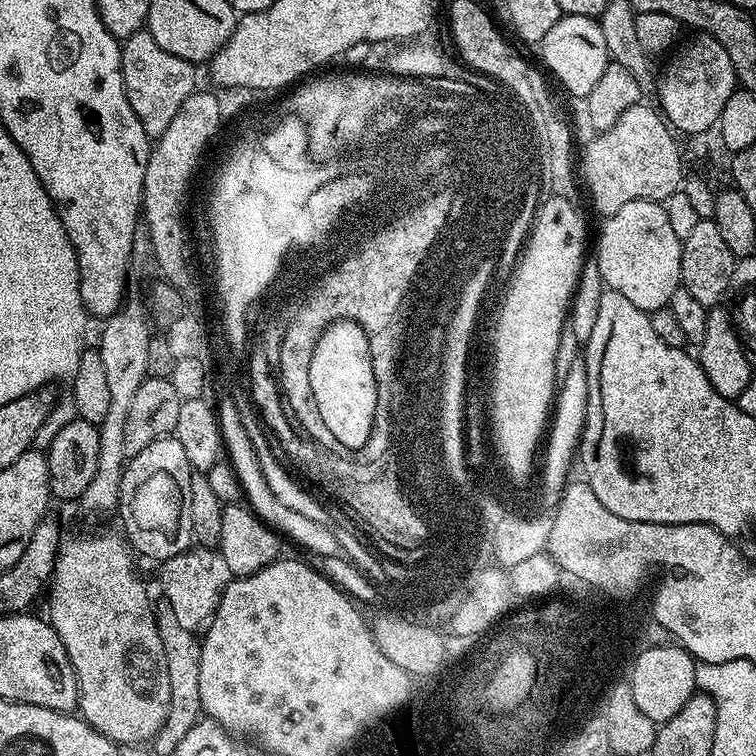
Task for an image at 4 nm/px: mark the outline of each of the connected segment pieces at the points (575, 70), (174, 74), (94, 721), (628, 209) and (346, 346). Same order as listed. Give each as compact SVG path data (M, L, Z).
M561 15L558 22L550 29L550 34L539 44L538 52L544 59L544 64L556 75L556 80L572 96L586 98L590 90L602 78L602 70L610 62L606 50L606 38L602 35L599 19L590 16Z
M141 30L127 37L120 50L122 62L122 82L126 86L126 98L138 114L138 122L142 122L142 130L146 130L149 141L155 142L159 136L166 134L166 126L174 122L174 114L182 108L182 102L197 91L197 69L187 60L174 54L166 54L158 42L146 30Z
M112 532L61 539L52 578L46 585L46 619L58 638L62 638L62 646L66 646L72 663L79 715L117 746L140 746L151 741L162 722L166 722L170 706L170 678L166 678L166 654L160 637L158 612L152 609L148 588L140 581L131 555L125 537Z
M635 200L626 202L622 210L607 217L603 221L604 229L600 232L600 245L594 249L594 255L600 267L603 287L610 292L625 296L629 302L634 302L638 310L649 314L660 308L669 307L672 303L674 290L681 287L680 283L680 245L682 241L666 219L663 203L654 200Z
M341 319L334 321L317 340L314 354L310 361L310 390L314 390L314 399L318 404L318 411L327 429L334 434L334 438L345 450L363 449L371 438L371 428L374 426L376 379L372 355L368 351L368 336L362 325L355 320Z

